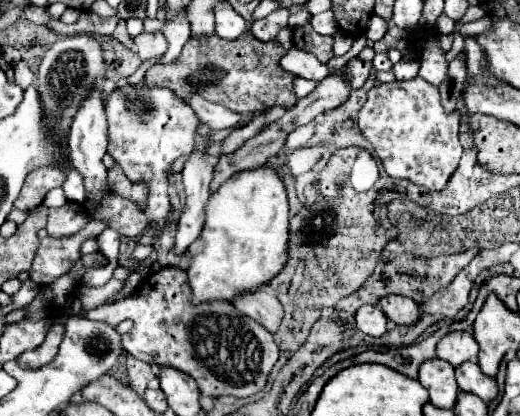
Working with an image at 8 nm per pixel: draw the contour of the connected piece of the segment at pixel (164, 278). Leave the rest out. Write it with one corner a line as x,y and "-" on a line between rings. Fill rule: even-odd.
162,268
150,274
132,296
114,304
102,304
90,310
88,318
110,326
132,318
132,330
122,336
124,350
146,364
170,366
192,376
204,396
250,398
258,394
278,362
274,336
254,320
238,314
228,302
204,302
194,306
190,298
186,274
178,268

